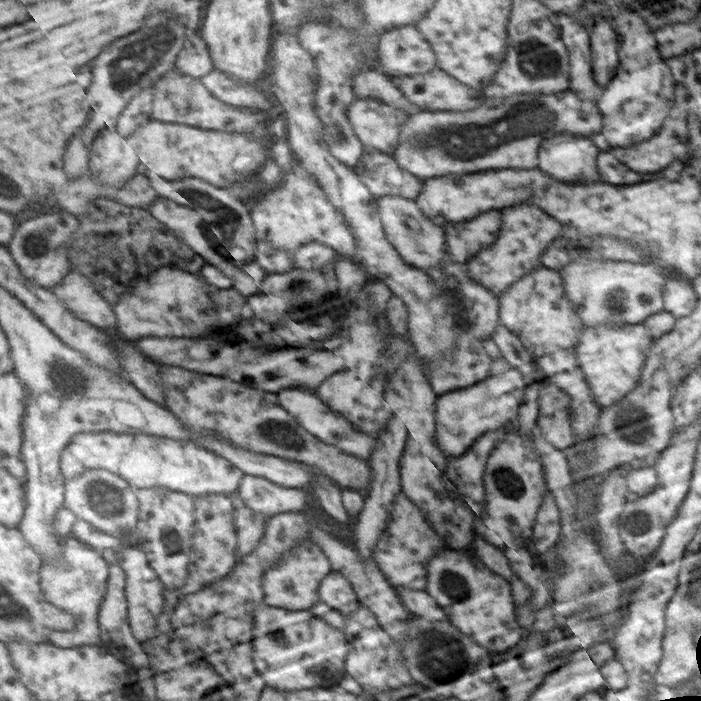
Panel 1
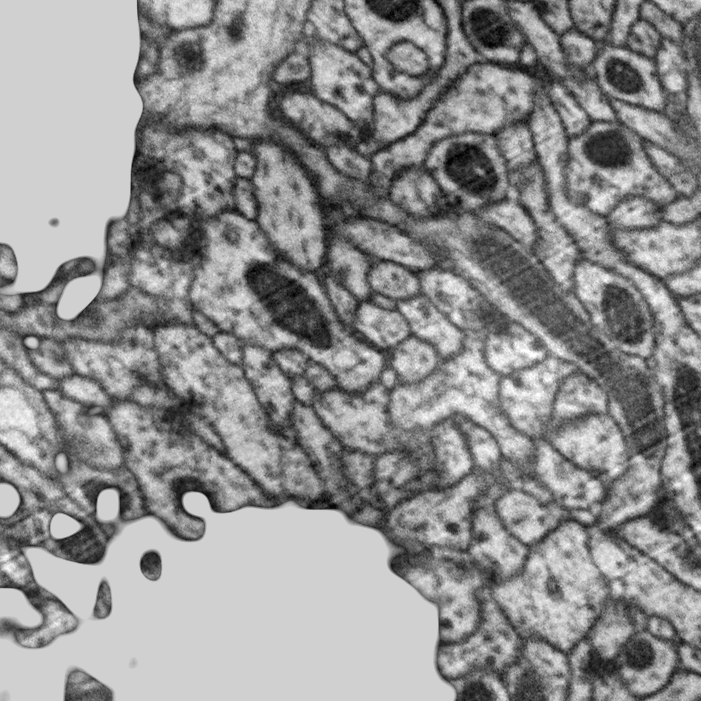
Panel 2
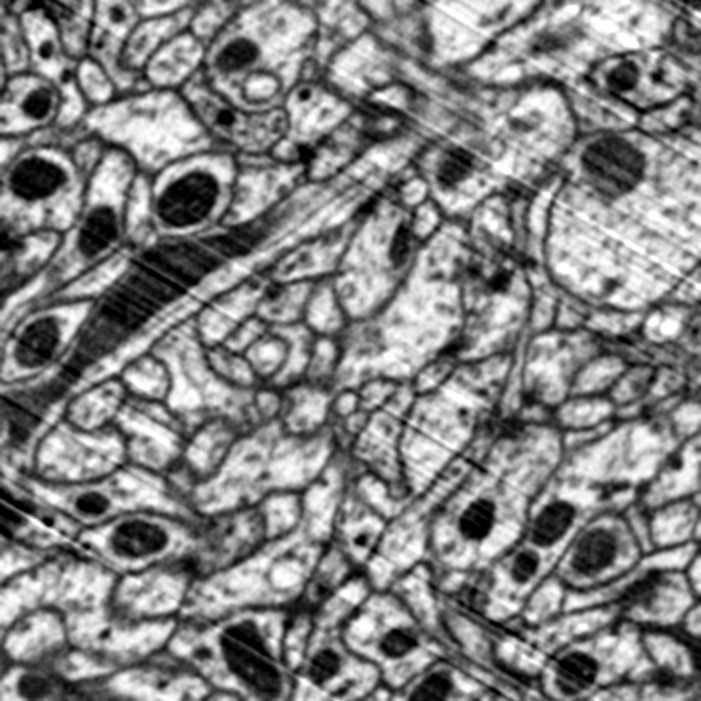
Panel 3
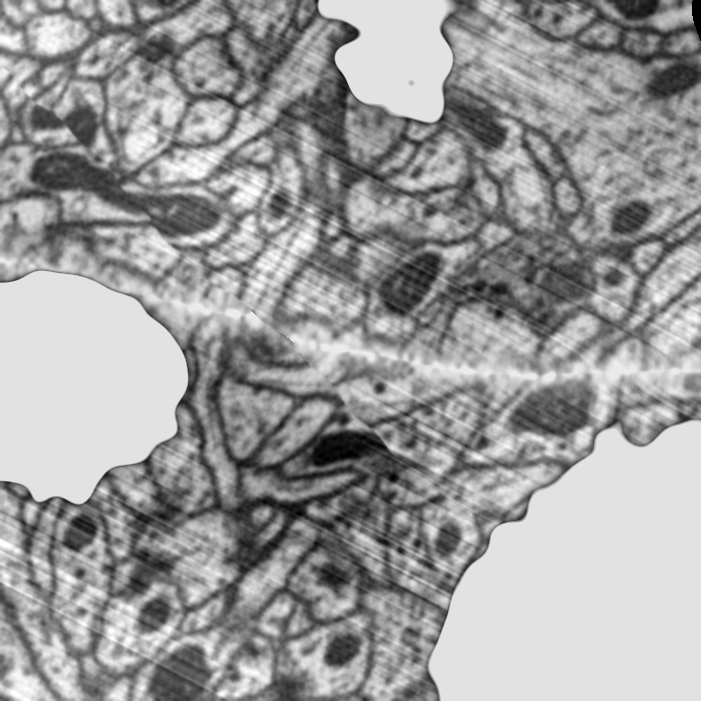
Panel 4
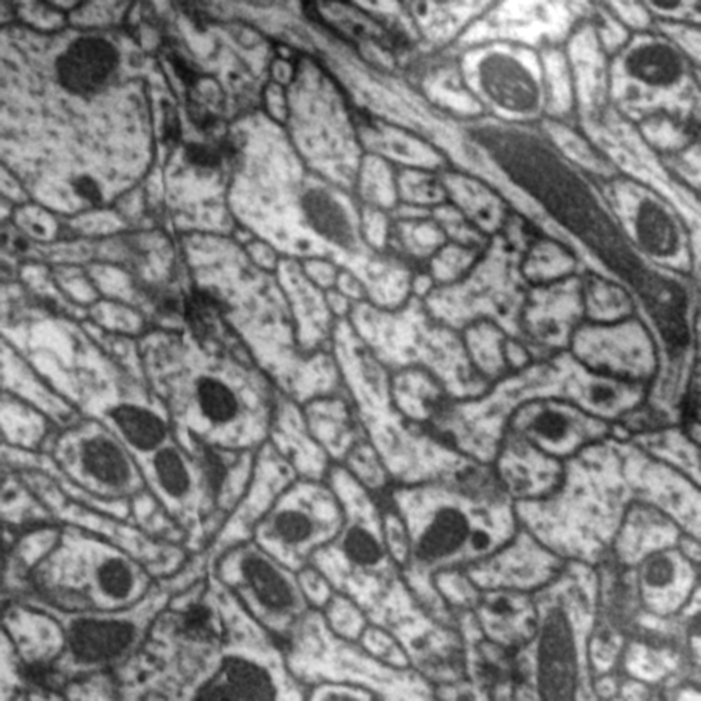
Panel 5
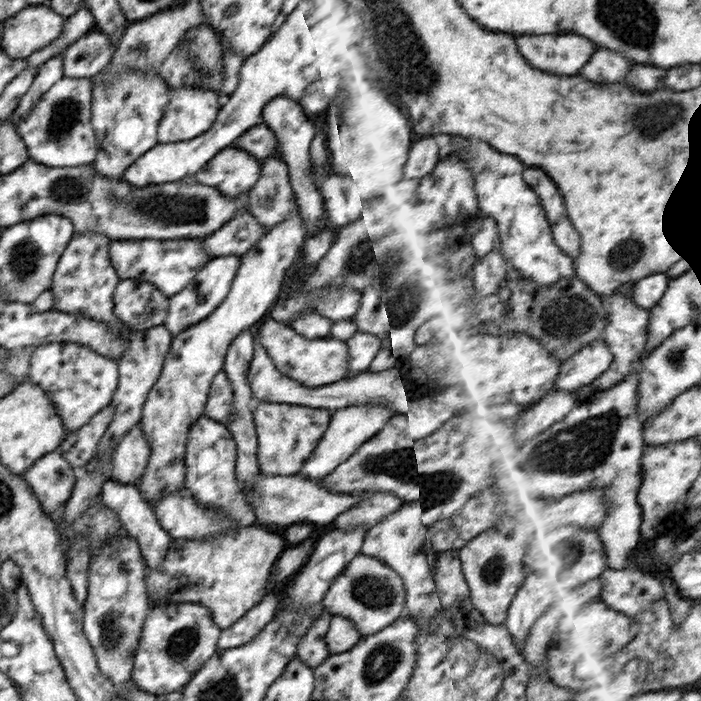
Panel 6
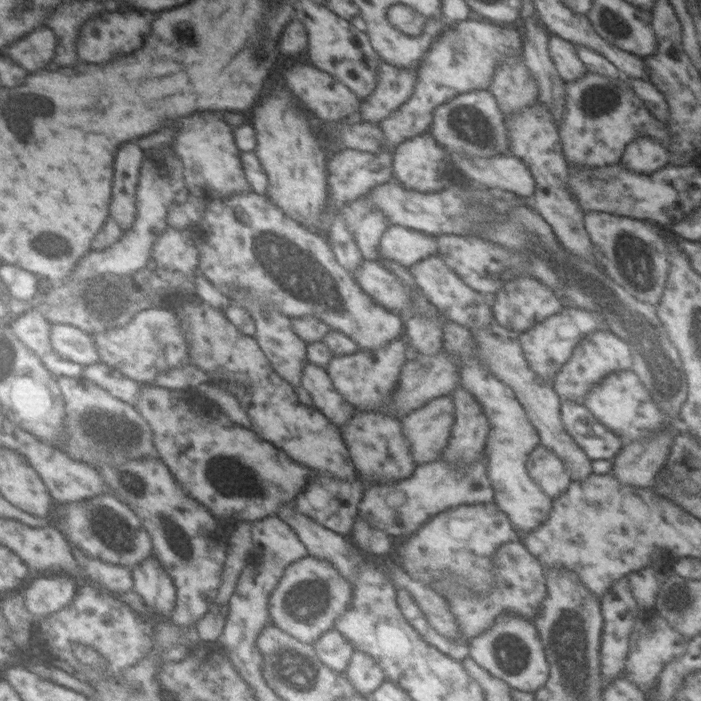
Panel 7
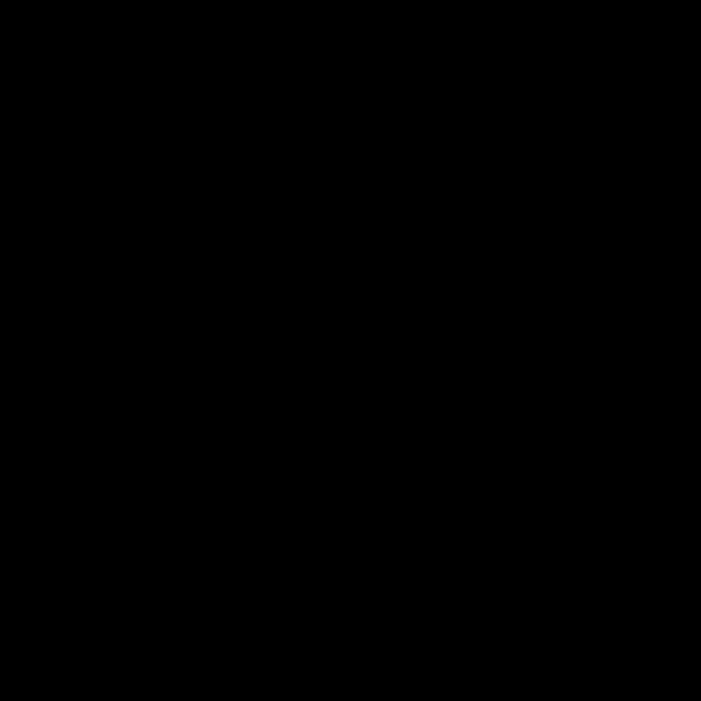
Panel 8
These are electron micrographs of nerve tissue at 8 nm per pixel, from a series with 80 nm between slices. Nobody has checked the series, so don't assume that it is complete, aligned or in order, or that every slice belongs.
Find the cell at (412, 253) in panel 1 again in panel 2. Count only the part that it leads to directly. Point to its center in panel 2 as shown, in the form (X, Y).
(426, 324)

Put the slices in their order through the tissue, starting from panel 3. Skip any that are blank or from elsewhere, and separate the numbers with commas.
3, 5, 2, 7, 6, 4, 1

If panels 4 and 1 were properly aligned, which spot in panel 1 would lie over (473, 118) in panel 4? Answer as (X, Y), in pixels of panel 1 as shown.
(142, 55)

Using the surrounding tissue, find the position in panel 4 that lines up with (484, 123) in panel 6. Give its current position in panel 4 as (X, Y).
(484, 87)

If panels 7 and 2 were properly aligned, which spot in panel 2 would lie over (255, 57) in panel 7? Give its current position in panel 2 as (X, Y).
(258, 84)

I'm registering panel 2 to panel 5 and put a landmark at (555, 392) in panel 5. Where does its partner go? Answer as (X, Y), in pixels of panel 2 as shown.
(525, 481)

